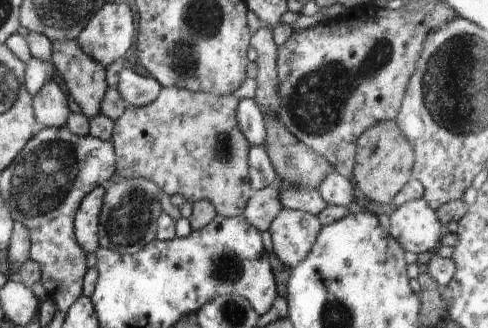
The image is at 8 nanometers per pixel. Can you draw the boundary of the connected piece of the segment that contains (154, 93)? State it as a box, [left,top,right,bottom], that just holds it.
[116,67,163,107]

